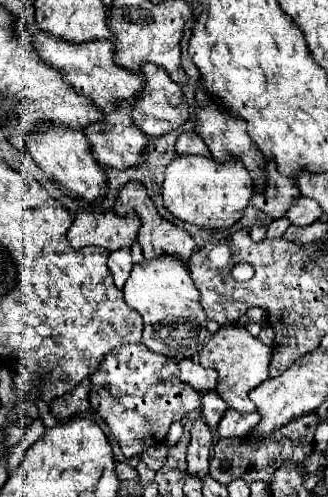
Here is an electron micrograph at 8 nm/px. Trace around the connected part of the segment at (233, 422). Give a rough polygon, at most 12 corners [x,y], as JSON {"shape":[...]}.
{"shape":[[228,410],[220,422],[222,438],[242,438],[260,422],[260,414]]}

